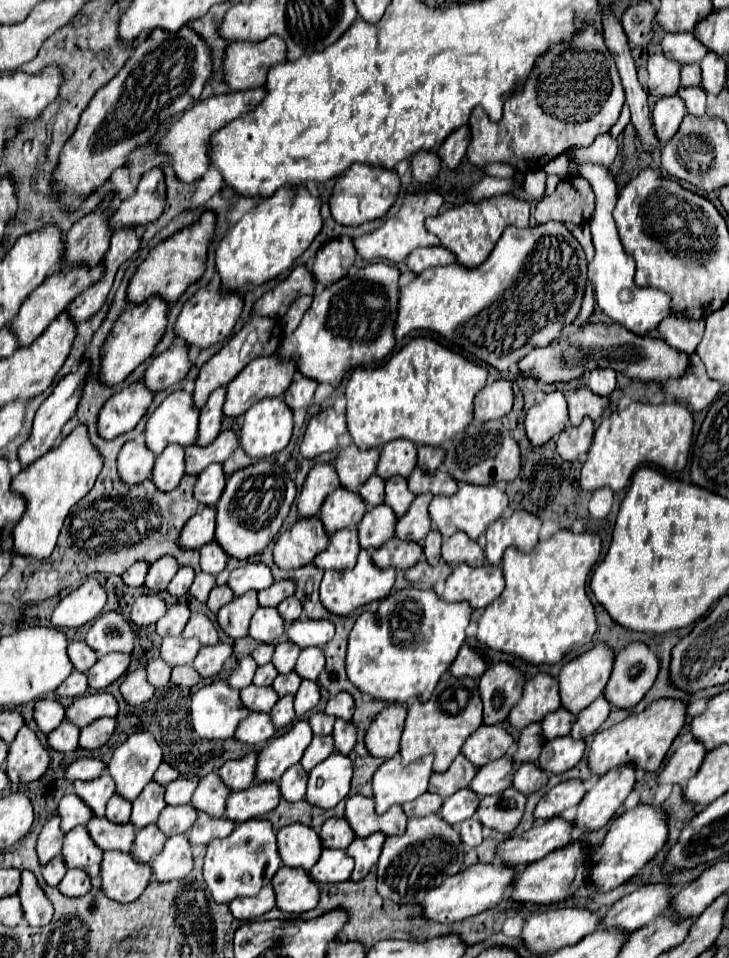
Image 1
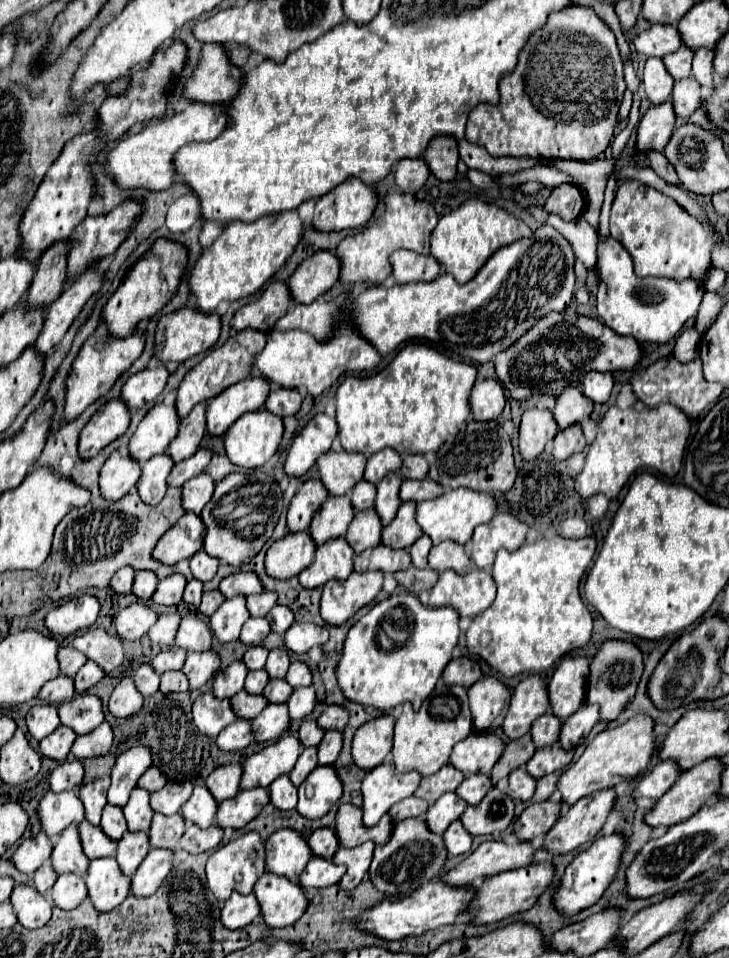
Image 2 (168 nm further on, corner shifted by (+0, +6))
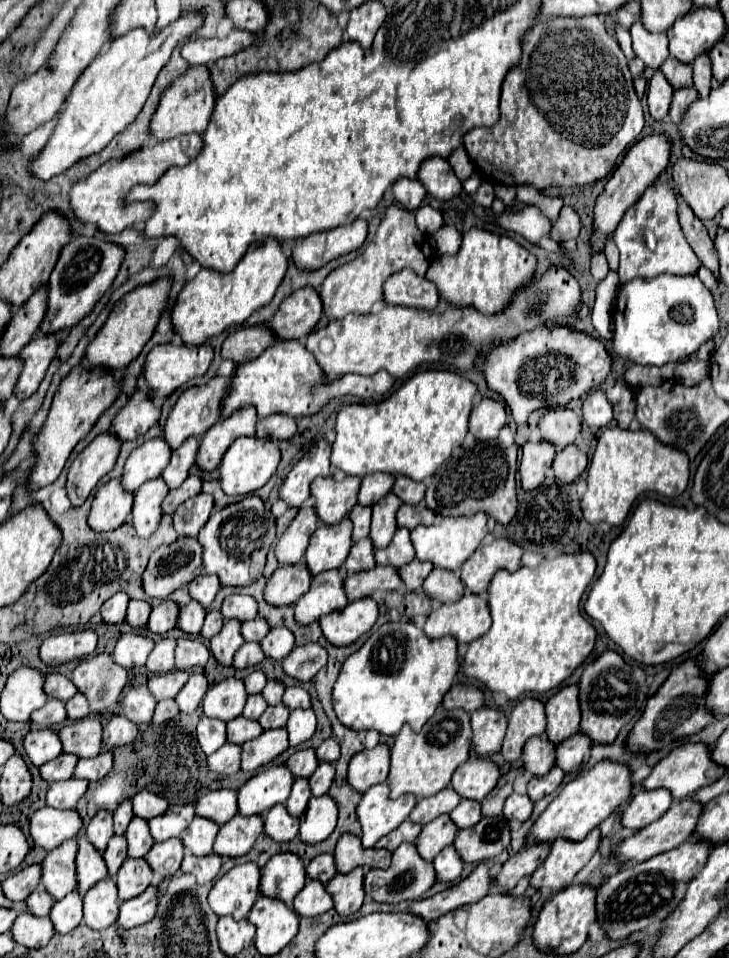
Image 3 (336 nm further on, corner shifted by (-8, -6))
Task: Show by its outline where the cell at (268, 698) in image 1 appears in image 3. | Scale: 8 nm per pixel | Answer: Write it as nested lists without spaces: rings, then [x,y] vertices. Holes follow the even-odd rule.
[[[237,717],[227,723],[227,741],[235,743],[235,745],[243,745],[245,741],[255,739],[259,733],[263,733],[261,725],[257,721],[245,719],[245,717]]]

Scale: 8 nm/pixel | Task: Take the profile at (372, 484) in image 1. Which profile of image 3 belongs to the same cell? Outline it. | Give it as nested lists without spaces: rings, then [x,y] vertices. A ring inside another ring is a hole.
[[[355,505],[349,515],[347,515],[353,523],[353,543],[357,543],[359,539],[363,539],[365,535],[369,535],[369,521],[371,521],[371,509],[369,507],[361,507]]]

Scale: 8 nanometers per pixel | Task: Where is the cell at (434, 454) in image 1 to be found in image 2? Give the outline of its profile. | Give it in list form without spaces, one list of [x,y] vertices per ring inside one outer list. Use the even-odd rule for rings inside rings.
[[[405,455],[405,459],[403,459],[403,467],[401,467],[401,471],[403,471],[403,475],[407,477],[407,479],[425,479],[427,477],[427,473],[429,473],[429,463],[427,463],[427,459],[425,459],[425,455]]]

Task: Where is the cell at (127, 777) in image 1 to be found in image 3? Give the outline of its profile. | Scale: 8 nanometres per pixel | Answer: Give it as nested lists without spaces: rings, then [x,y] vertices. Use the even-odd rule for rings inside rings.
[[[123,801],[123,803],[119,805],[119,809],[113,813],[113,829],[115,829],[115,835],[123,835],[131,819],[133,819],[131,801]]]

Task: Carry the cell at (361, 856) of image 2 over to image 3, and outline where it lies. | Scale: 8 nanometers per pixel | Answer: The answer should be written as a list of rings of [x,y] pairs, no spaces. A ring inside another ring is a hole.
[[[355,869],[347,875],[335,875],[333,881],[325,885],[327,893],[333,897],[333,909],[341,917],[349,917],[363,905],[363,875],[365,869]]]

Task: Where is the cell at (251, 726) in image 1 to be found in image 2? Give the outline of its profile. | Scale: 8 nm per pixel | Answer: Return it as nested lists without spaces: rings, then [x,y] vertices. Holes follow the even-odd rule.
[[[237,719],[233,725],[225,727],[217,735],[217,745],[223,751],[239,751],[239,749],[245,749],[249,743],[253,743],[253,727],[251,727],[251,721]]]

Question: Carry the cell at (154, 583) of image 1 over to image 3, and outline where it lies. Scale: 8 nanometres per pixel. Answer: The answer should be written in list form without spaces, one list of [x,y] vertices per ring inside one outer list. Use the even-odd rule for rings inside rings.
[[[129,601],[125,623],[129,623],[135,629],[145,627],[145,623],[149,621],[149,613],[151,613],[149,603],[145,603],[145,601]]]

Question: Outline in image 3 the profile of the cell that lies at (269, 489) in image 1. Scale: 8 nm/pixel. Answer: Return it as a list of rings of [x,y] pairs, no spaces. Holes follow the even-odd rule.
[[[247,497],[213,513],[197,539],[203,547],[205,573],[217,575],[223,587],[245,587],[257,581],[263,573],[267,551],[275,543],[275,519],[267,513],[265,501],[259,497]]]

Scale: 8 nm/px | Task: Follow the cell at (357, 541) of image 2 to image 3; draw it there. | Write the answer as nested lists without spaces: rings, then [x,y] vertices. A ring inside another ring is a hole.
[[[369,537],[357,541],[353,547],[351,547],[351,553],[345,561],[345,567],[349,573],[359,573],[359,571],[367,571],[367,569],[373,569],[375,567],[375,559],[373,559],[373,553],[375,553],[375,547],[371,543]]]

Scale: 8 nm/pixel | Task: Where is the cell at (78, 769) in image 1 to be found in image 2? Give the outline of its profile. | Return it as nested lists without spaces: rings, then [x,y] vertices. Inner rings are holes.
[[[71,759],[71,761],[59,763],[53,769],[53,773],[49,777],[49,783],[51,783],[51,791],[55,791],[55,793],[79,787],[83,783],[83,765],[81,765],[81,761]]]

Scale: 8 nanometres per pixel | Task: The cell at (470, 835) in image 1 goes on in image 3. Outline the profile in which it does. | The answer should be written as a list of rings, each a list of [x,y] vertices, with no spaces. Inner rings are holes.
[[[453,845],[445,847],[435,859],[433,859],[433,869],[437,873],[437,881],[455,881],[461,871],[463,871],[463,861],[457,855],[457,851],[453,849]]]

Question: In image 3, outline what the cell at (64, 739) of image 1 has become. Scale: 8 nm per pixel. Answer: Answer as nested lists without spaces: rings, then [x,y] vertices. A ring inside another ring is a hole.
[[[61,753],[61,755],[55,757],[53,761],[41,765],[41,767],[39,767],[39,773],[41,773],[41,779],[47,781],[47,783],[65,781],[65,779],[71,779],[71,777],[73,777],[75,765],[77,765],[77,757],[75,757],[75,755],[65,755],[65,753]]]

